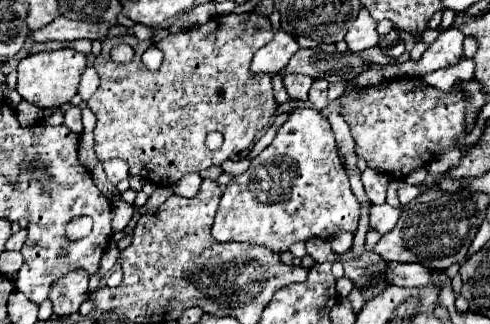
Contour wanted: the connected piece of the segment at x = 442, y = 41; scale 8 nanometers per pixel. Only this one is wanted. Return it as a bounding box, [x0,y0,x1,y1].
[384,28,464,78]

